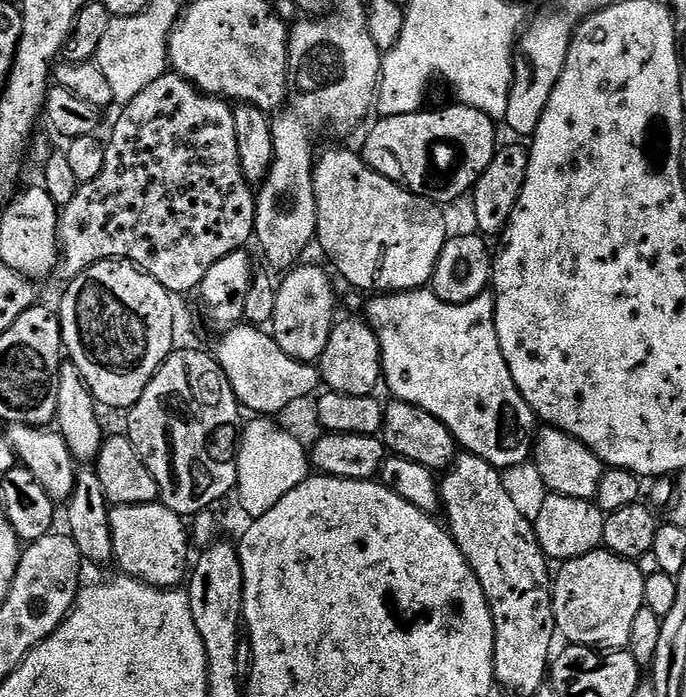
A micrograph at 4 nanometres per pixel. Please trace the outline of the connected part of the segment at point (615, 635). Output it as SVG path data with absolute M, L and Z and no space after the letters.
M597 550L582 554L573 560L565 560L559 565L552 585L552 609L556 615L556 630L565 636L568 644L581 644L584 648L597 650L624 650L630 642L634 618L646 605L644 602L644 576L639 572L635 560L623 560L607 550Z

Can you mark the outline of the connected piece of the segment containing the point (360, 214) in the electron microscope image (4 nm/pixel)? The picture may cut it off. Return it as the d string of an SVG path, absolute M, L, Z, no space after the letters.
M332 148L328 153L321 155L316 161L316 177L314 178L314 190L316 191L316 240L318 248L328 255L328 260L340 271L340 276L352 288L357 288L360 292L367 294L391 294L393 292L414 292L423 289L429 283L436 269L438 258L442 254L442 246L447 242L450 229L444 221L445 209L428 200L425 196L415 196L413 192L403 188L400 184L395 184L390 178L382 178L382 174L377 172L364 161L363 155L359 151L351 152L348 148Z

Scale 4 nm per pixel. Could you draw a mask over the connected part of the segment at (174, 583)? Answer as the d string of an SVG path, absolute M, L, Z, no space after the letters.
M159 502L118 504L109 511L108 517L114 564L120 567L123 575L132 576L155 588L179 589L185 583L190 572L190 528L185 517Z

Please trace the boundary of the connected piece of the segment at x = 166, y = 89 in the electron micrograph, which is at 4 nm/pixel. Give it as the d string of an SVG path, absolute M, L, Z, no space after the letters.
M165 74L158 78L158 82L150 82L138 98L134 98L128 104L119 109L120 117L112 128L112 137L107 137L105 150L105 165L98 178L81 184L76 197L68 204L63 205L58 216L58 243L60 246L60 259L58 261L58 276L64 282L73 280L78 274L82 274L92 264L103 260L129 260L136 267L141 268L149 276L153 276L166 291L179 294L179 292L195 293L200 283L206 278L210 266L214 262L222 262L226 254L239 252L245 247L247 240L253 239L256 231L256 197L253 185L248 183L242 170L242 162L238 158L238 138L234 135L233 105L227 99L218 96L209 96L191 84L189 80L183 80L175 74Z

